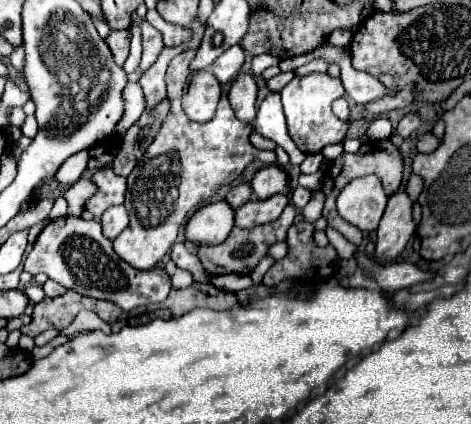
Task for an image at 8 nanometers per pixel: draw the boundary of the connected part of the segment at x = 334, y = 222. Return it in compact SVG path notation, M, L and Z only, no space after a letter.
M367 140L367 142L363 142L361 144L361 148L357 150L357 152L353 152L353 154L347 154L347 152L343 152L337 160L333 160L333 164L329 166L329 172L327 172L327 176L323 178L323 192L327 192L327 206L323 208L323 216L327 218L327 222L329 222L329 226L333 226L337 232L341 232L351 244L355 244L355 246L359 246L361 244L361 240L363 240L363 236L361 236L361 232L343 232L343 228L341 228L341 224L343 224L343 218L339 216L339 212L337 212L337 208L335 208L335 198L337 198L337 194L341 192L341 188L347 184L347 182L351 182L353 178L359 178L359 176L367 176L367 174L375 174L375 176L379 176L381 178L381 182L383 182L383 188L385 188L385 192L391 196L391 194L395 194L397 190L399 190L399 186L401 186L401 178L403 178L403 156L401 156L401 152L399 152L399 148L395 148L393 144L391 144L391 148L381 148L381 142L377 142L377 140Z

